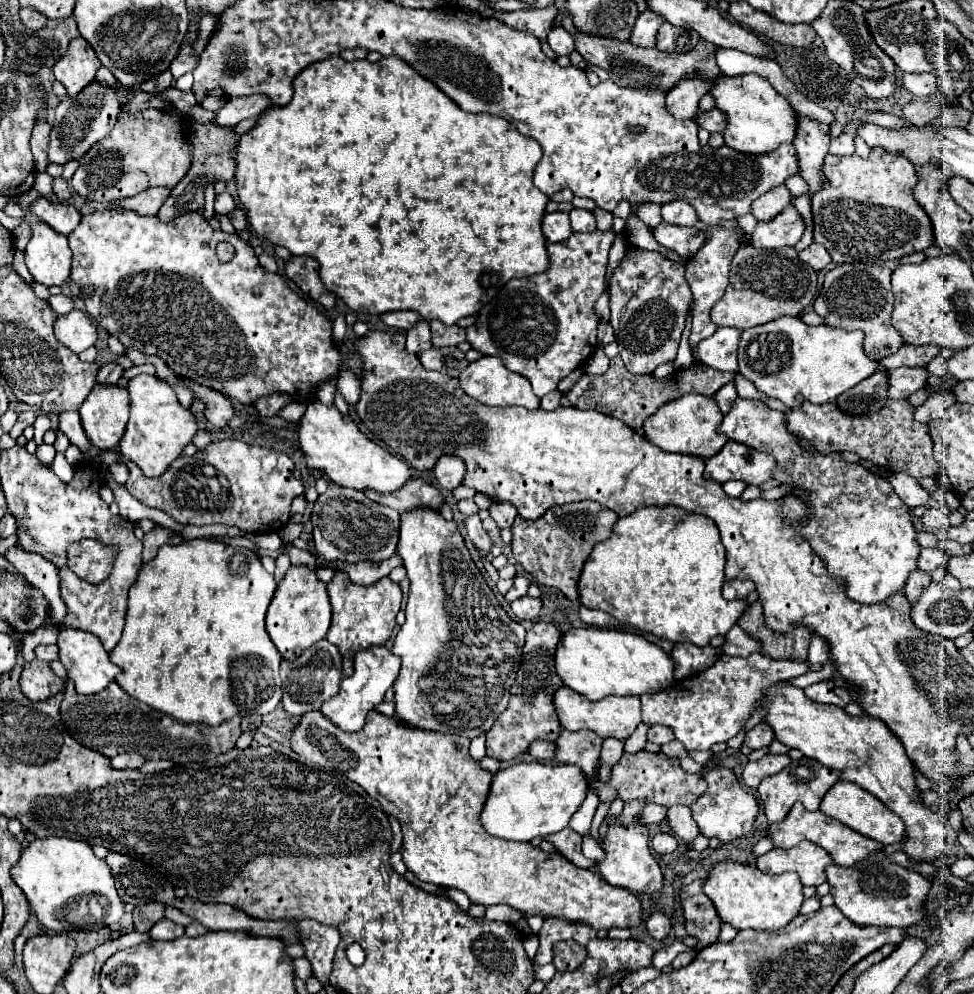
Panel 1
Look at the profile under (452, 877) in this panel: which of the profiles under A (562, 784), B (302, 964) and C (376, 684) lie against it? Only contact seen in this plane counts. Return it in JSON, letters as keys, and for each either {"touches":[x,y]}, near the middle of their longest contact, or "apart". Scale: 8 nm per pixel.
{"A":{"touches":[486,829]},"B":"apart","C":{"touches":[340,727]}}

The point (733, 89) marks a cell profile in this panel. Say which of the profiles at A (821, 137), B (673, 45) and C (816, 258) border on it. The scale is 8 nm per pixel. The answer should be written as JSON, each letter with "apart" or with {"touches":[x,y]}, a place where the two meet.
{"A":{"touches":[797,129]},"B":"apart","C":"apart"}

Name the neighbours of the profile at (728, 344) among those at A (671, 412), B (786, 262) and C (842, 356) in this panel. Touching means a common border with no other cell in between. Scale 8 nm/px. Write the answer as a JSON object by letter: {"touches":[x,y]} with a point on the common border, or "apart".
{"A":"apart","B":{"touches":[730,326]},"C":{"touches":[737,351]}}

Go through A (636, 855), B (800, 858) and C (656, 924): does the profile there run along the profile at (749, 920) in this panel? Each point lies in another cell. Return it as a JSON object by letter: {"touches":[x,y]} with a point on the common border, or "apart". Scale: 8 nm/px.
{"A":"apart","B":{"touches":[780,873]},"C":"apart"}

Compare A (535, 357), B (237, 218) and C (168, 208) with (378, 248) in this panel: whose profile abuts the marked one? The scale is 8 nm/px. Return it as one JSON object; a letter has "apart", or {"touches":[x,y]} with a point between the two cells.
{"A":{"touches":[519,278]},"B":{"touches":[246,216]},"C":{"touches":[234,158]}}

